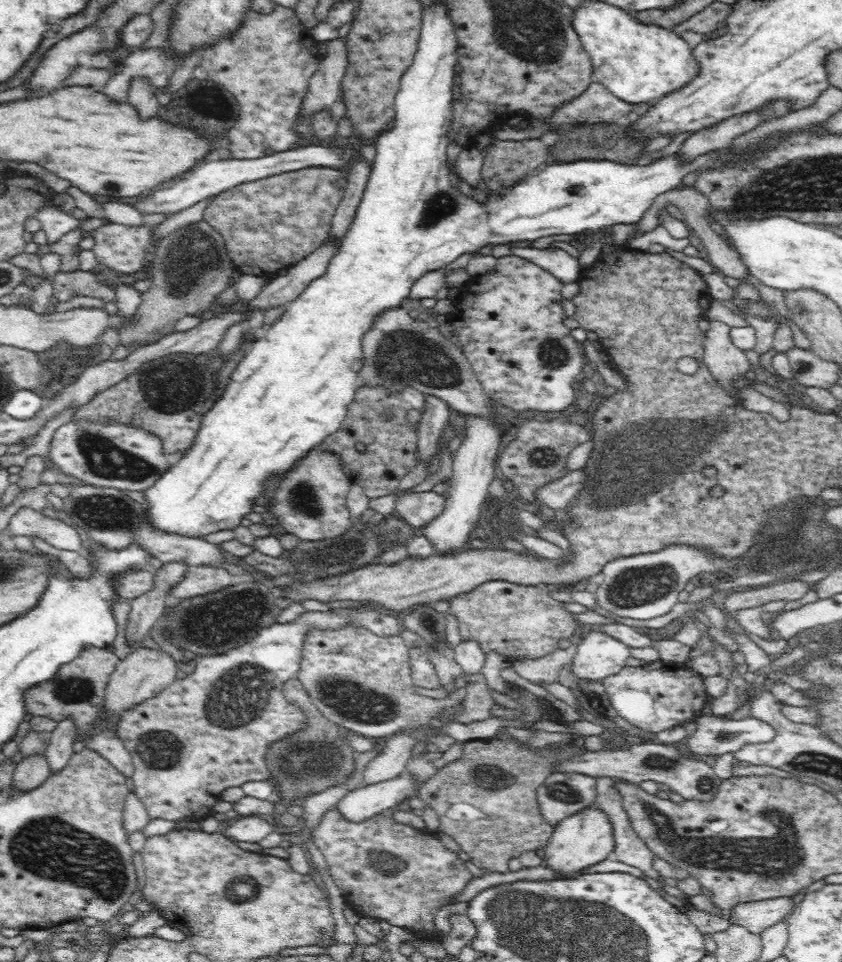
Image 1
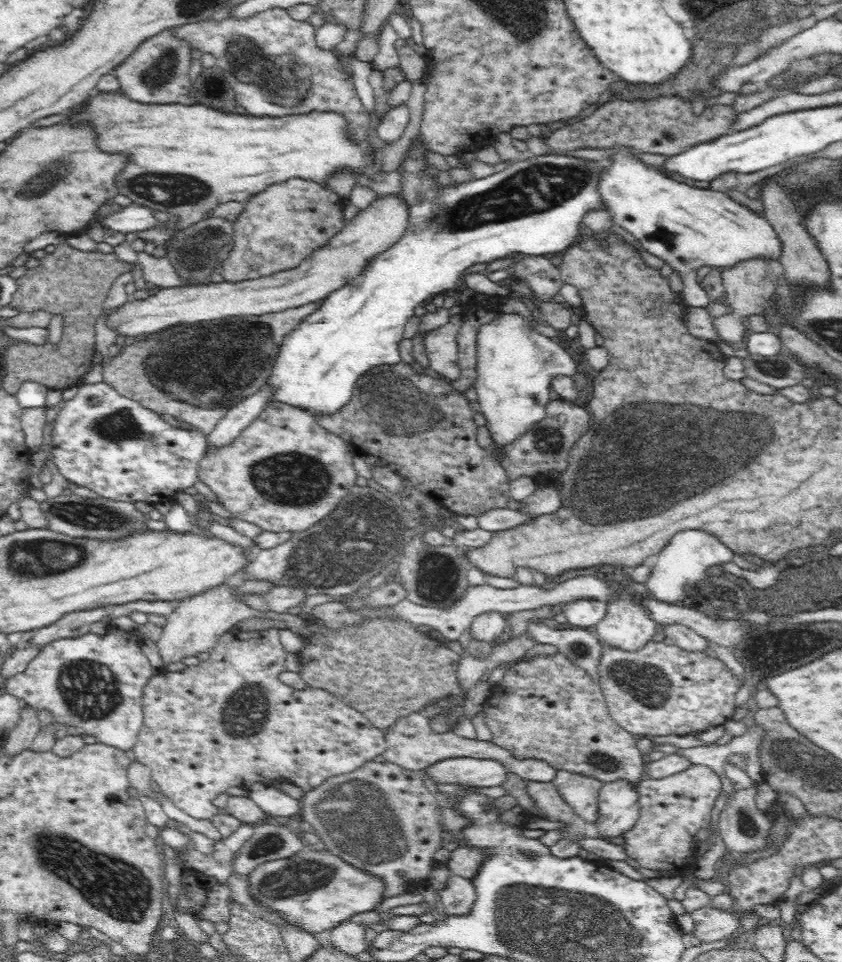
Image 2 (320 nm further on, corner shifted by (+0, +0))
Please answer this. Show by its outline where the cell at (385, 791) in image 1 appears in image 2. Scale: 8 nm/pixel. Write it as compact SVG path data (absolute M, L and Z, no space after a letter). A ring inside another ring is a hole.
M460 757L446 759L427 768L428 774L442 784L471 784L471 786L501 786L512 774L507 766L492 758Z

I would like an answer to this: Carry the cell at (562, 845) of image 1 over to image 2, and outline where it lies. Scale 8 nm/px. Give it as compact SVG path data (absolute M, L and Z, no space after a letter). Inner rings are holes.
M623 778L614 782L603 783L597 798L600 808L596 830L602 838L612 838L626 833L636 825L640 818L639 794L637 785Z

